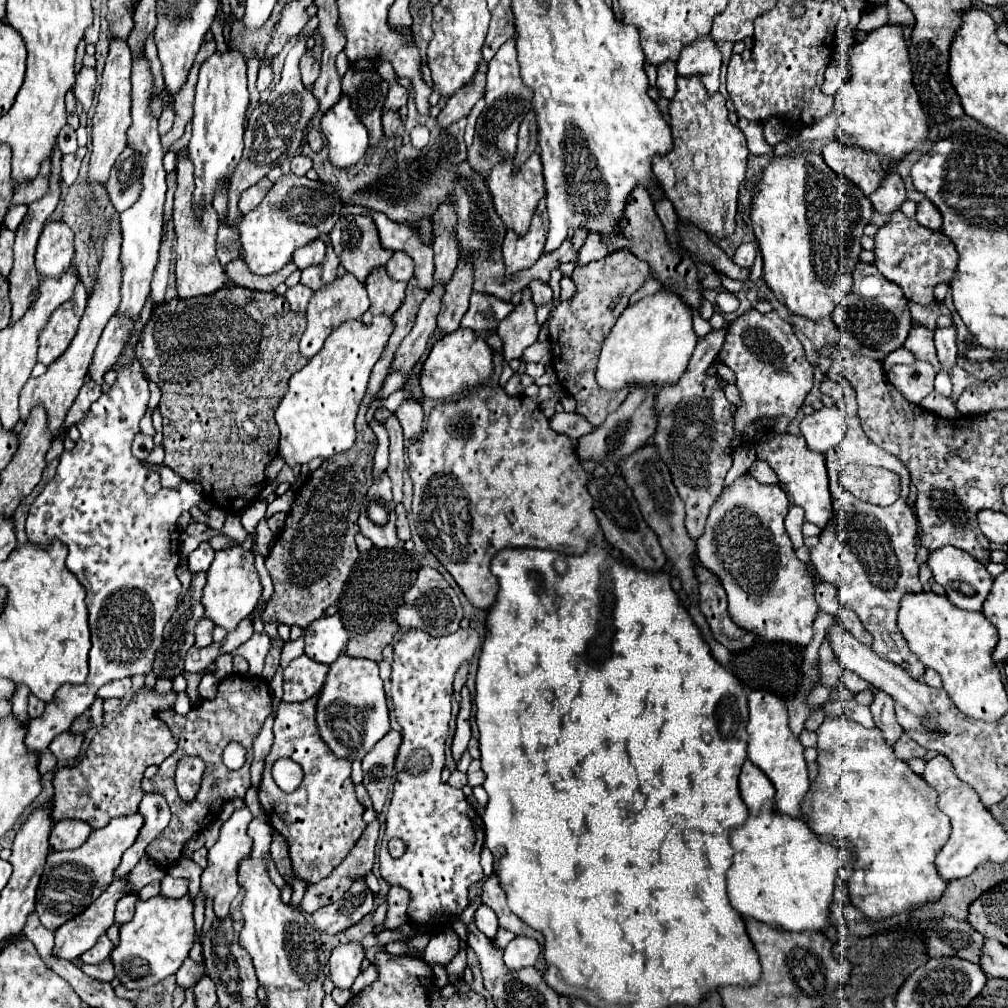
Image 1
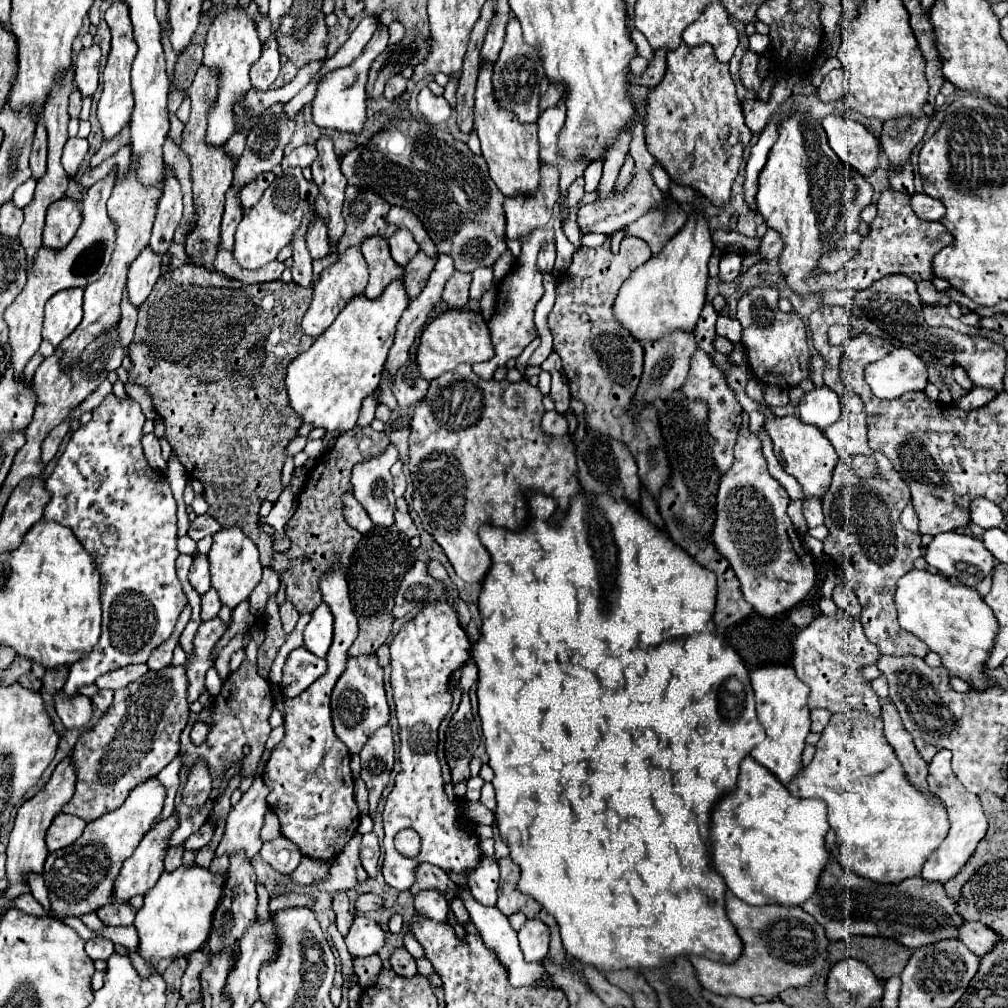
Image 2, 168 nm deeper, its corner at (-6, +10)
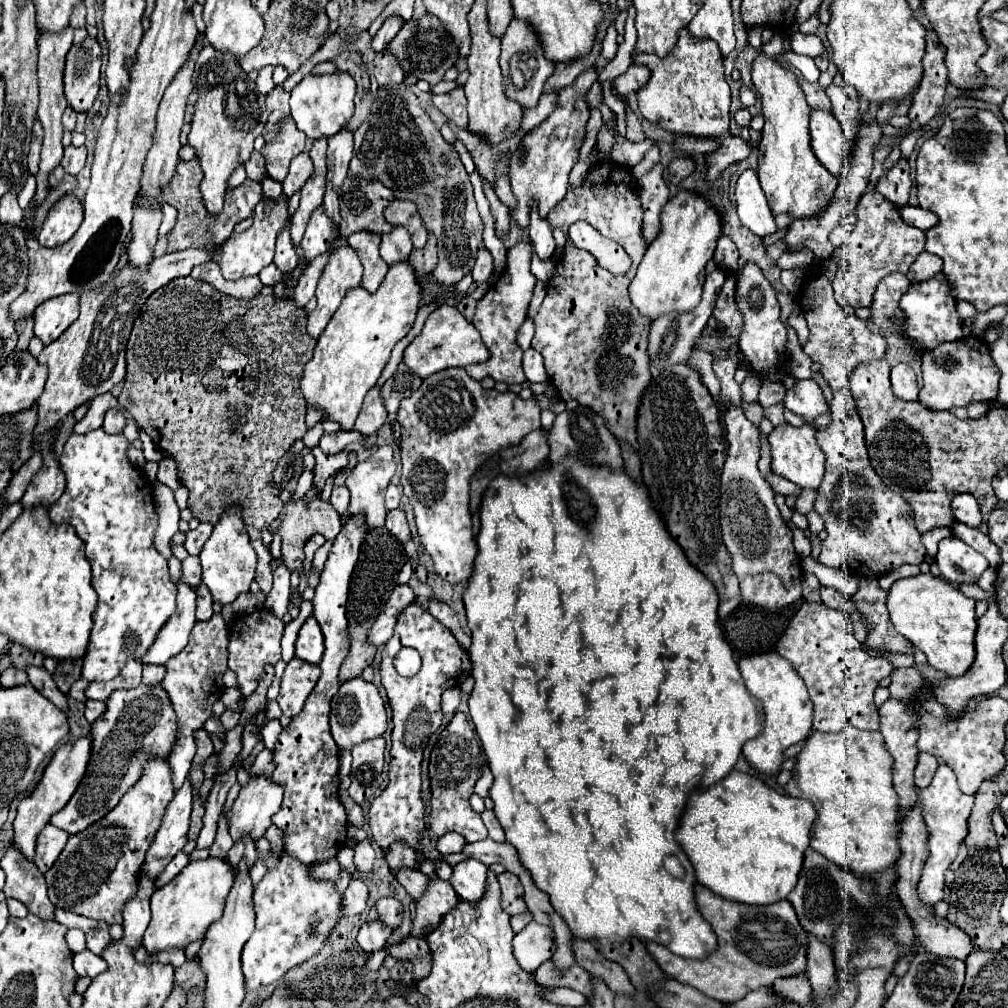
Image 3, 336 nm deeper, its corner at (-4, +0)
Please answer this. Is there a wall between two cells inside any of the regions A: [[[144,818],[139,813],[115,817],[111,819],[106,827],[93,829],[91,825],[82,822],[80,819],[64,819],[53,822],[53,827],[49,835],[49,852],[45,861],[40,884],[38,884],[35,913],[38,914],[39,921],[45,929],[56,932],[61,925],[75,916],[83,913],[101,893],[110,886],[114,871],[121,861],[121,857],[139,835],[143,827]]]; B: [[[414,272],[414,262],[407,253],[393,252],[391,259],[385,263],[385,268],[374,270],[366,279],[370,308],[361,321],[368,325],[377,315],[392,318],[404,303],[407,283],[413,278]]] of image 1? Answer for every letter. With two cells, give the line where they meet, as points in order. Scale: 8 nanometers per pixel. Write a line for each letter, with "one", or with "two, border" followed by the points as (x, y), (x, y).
A: two, border (93, 829), (87, 839), (75, 848), (49, 850)
B: two, border (385, 268), (384, 270), (394, 280), (402, 280), (406, 284)

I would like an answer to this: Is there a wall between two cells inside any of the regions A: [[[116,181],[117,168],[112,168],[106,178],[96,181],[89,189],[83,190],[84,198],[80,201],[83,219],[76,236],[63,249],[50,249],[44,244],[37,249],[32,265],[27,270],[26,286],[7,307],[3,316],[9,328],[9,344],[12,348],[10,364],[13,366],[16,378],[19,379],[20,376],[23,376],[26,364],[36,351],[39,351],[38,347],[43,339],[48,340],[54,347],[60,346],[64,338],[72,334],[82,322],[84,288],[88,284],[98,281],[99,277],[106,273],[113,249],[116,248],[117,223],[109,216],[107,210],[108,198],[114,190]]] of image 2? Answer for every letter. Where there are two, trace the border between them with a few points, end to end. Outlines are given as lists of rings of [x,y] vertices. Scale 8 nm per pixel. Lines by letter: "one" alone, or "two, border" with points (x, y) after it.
A: two, border (83, 288), (71, 287), (59, 290), (44, 304), (40, 331), (40, 335), (43, 338)

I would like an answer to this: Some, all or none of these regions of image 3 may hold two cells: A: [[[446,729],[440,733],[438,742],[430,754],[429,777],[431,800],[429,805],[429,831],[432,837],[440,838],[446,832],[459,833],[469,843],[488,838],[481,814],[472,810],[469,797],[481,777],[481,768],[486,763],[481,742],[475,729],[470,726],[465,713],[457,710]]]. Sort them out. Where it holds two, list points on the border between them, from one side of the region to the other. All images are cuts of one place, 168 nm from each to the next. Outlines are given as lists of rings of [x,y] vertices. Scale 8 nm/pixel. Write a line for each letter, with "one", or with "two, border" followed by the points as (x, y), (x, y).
A: one

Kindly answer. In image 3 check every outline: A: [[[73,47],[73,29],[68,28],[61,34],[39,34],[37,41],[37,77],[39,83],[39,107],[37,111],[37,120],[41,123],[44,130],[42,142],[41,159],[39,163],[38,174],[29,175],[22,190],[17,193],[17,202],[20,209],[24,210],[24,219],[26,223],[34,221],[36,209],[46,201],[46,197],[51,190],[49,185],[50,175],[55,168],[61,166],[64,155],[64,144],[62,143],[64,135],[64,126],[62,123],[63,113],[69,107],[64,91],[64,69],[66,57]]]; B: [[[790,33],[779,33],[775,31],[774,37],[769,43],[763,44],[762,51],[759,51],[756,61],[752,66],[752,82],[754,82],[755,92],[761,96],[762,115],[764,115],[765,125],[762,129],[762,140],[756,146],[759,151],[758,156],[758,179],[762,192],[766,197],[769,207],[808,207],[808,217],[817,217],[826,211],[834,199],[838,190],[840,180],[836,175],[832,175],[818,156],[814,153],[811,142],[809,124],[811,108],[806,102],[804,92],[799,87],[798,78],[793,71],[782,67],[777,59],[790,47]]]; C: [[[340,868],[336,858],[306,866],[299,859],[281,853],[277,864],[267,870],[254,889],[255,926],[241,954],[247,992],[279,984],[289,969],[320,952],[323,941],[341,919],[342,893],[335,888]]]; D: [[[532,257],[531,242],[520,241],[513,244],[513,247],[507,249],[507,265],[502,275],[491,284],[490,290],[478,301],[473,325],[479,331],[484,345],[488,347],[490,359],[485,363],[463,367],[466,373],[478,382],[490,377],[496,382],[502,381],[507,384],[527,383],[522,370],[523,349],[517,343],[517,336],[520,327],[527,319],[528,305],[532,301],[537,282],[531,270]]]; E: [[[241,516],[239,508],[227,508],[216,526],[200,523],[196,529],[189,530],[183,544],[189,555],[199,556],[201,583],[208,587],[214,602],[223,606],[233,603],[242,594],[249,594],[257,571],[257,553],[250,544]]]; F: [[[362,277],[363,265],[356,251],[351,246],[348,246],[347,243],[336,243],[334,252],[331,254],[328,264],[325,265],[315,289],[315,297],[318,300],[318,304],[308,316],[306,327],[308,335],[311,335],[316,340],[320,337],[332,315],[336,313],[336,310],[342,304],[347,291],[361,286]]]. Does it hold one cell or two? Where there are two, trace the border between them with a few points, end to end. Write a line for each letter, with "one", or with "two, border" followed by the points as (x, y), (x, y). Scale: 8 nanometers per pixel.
A: two, border (35, 176), (36, 185), (25, 210)
B: one
C: two, border (308, 866), (307, 873), (312, 879), (328, 881), (334, 884)
D: one
E: two, border (214, 526), (203, 544), (199, 556)
F: one

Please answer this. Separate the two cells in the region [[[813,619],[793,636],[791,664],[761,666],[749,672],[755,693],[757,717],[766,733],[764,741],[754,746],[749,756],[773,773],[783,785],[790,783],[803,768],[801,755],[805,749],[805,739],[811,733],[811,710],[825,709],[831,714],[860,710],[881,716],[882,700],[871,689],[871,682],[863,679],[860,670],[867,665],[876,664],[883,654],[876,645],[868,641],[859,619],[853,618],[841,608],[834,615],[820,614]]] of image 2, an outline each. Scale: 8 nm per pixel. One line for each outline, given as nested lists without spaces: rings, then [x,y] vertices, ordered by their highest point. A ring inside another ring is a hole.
[[[844,609],[834,615],[820,614],[793,636],[791,666],[802,682],[810,689],[808,707],[825,709],[831,714],[860,710],[881,716],[881,698],[871,689],[871,682],[863,679],[860,670],[876,664],[882,652],[868,641],[859,619]]]
[[[791,664],[767,665],[749,672],[755,693],[757,717],[766,733],[764,741],[754,746],[749,756],[786,785],[800,773],[805,739],[811,733],[811,709],[808,707],[810,689],[802,682]]]

